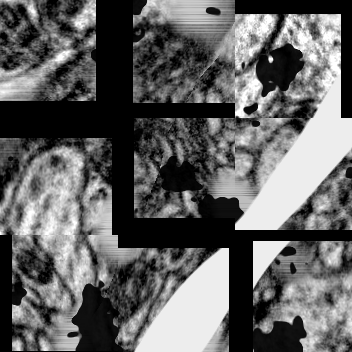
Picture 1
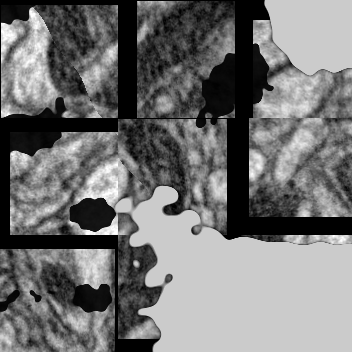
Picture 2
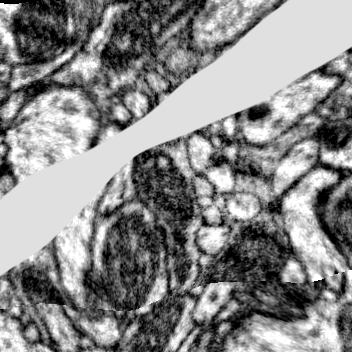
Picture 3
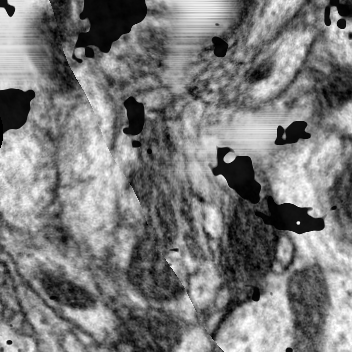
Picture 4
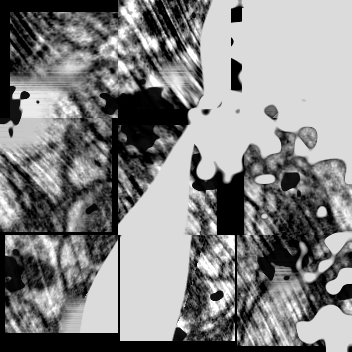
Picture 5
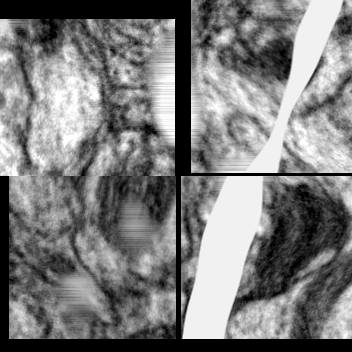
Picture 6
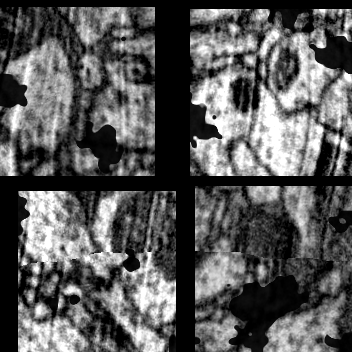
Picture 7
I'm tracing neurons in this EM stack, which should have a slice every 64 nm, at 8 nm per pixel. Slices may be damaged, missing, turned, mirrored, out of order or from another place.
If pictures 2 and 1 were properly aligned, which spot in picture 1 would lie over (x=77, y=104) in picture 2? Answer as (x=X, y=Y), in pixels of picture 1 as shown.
(x=8, y=71)

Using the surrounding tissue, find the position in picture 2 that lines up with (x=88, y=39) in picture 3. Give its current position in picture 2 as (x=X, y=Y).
(x=110, y=45)

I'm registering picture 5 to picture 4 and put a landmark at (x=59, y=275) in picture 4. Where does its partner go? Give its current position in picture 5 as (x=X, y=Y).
(x=31, y=249)

